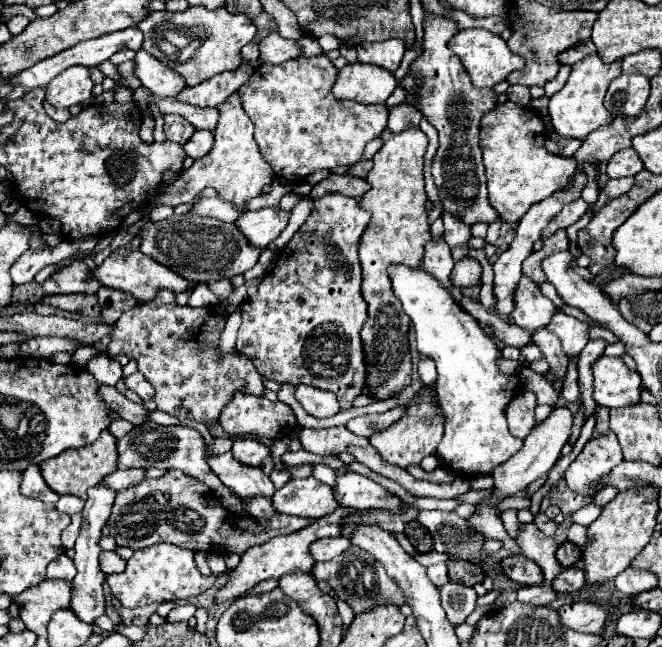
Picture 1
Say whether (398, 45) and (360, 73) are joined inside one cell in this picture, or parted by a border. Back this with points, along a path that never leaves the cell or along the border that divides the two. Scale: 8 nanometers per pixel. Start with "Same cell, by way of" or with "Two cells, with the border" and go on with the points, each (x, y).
Two cells, with the border (357, 62), (376, 64), (382, 66), (383, 68), (386, 68), (387, 70), (389, 70), (389, 72), (394, 72)

